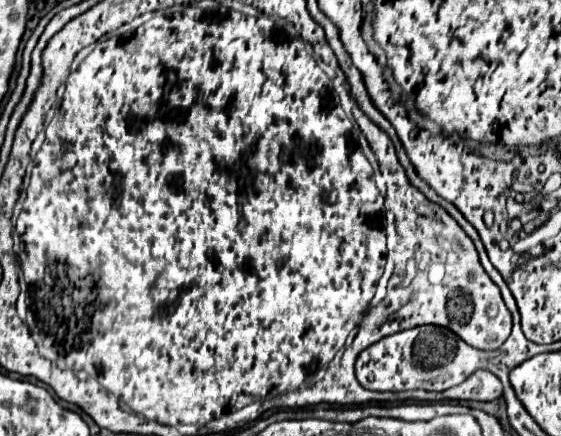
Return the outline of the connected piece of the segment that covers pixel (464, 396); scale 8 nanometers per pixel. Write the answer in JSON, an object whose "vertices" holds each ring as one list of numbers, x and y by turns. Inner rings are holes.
{"vertices":[[474,371,472,377,468,377,458,387,444,391,446,399,458,399,458,401,494,401,502,395,502,383,496,375,490,371]]}

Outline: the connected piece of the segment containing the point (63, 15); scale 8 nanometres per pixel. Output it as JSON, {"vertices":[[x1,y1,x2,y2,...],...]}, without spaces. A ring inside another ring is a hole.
{"vertices":[[68,7,68,9,62,9,50,23,48,23,48,27,44,29,44,33,42,33,42,37,40,37,40,41,38,41,38,47,36,47,36,51,34,51,34,57,36,55,40,55,42,53,42,49,48,45,48,41,68,23,72,19,72,7]]}

